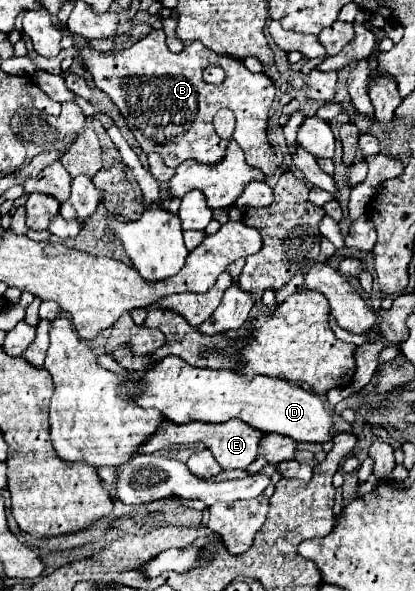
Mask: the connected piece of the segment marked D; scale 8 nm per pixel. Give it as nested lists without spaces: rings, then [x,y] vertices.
[[[168,356],[150,370],[142,374],[140,380],[140,394],[136,402],[142,408],[156,408],[160,410],[170,422],[186,424],[186,422],[210,422],[220,424],[232,418],[240,418],[262,432],[276,432],[282,436],[290,436],[296,442],[318,442],[324,444],[332,440],[340,432],[352,432],[352,424],[348,424],[340,412],[344,408],[352,408],[354,399],[362,402],[360,392],[352,398],[342,400],[336,410],[326,410],[322,398],[318,394],[306,392],[302,386],[280,380],[280,378],[266,378],[256,376],[254,380],[244,380],[244,376],[236,374],[234,370],[202,370],[186,364],[178,356]]]

